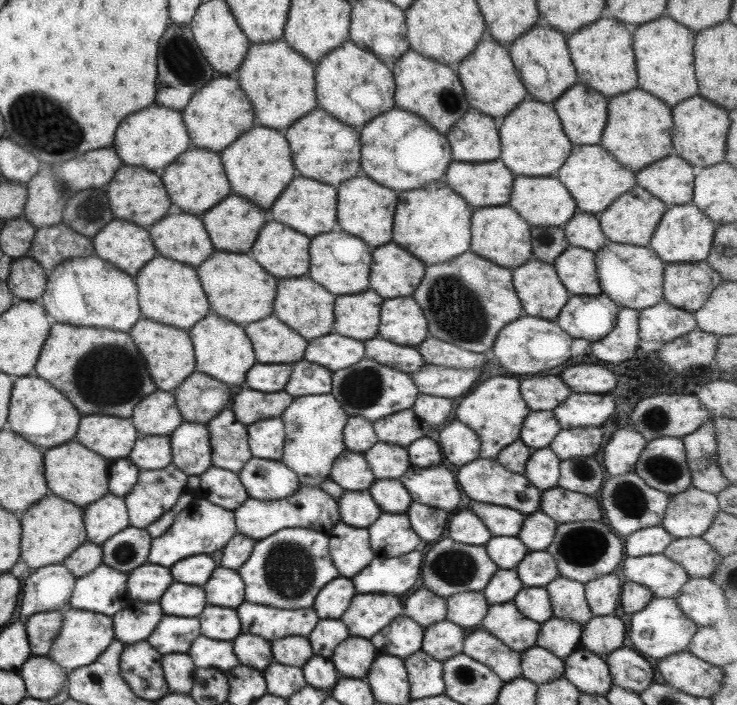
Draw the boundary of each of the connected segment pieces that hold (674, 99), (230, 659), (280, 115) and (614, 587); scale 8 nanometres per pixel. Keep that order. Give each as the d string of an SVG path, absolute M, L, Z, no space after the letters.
M657 18L647 24L641 24L633 32L633 52L637 64L637 86L665 104L673 106L693 94L697 94L695 82L693 48L693 32L671 18Z
M199 635L186 653L191 657L194 668L214 668L225 672L238 665L232 641L211 640Z
M283 38L268 43L250 43L237 69L239 88L253 106L261 126L281 130L317 108L314 93L314 64L289 47Z
M615 573L605 574L584 584L585 600L592 616L614 614L621 594L621 582Z

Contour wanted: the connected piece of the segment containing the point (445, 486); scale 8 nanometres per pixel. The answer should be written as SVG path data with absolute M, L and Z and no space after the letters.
M409 465L398 478L413 502L444 510L449 515L459 504L459 487L453 474L443 465L427 468Z

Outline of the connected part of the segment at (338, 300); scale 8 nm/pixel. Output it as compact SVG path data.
M373 290L359 294L336 296L333 304L332 332L353 340L369 340L377 334L381 304L384 302Z

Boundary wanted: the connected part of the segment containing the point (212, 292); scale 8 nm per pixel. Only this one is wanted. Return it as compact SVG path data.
M213 252L197 268L197 276L201 280L202 290L214 315L244 326L271 314L277 280L271 274L265 274L265 270L261 270L259 264L251 258L243 254Z

